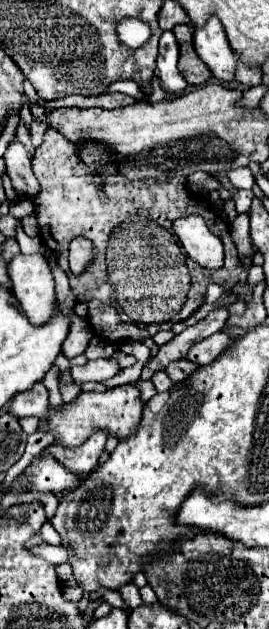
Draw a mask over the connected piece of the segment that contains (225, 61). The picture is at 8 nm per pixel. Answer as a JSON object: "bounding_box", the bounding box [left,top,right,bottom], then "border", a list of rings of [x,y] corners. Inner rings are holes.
{"bounding_box":[194,16,238,82],"border":[[[212,16],[204,28],[196,28],[194,48],[196,48],[196,54],[210,68],[212,76],[216,76],[222,82],[236,80],[234,74],[236,74],[238,60],[236,60],[232,48],[228,46],[226,34],[224,34],[218,18]]]}

